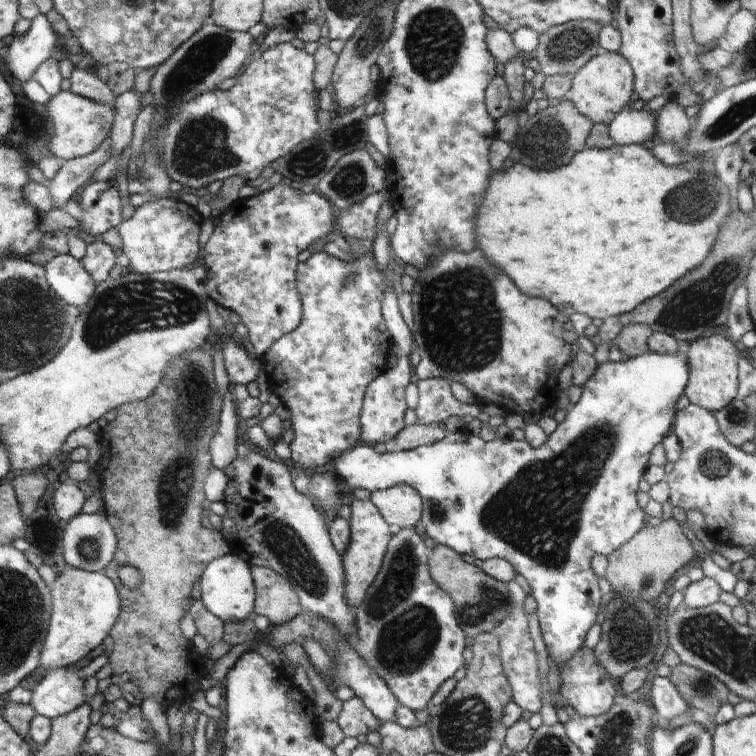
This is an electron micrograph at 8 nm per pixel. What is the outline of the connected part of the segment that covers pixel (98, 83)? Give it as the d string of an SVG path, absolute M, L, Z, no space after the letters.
M76 68L72 72L70 80L72 85L71 91L74 91L75 94L83 95L117 108L118 96L102 78L99 78L96 71L92 69L82 70L82 68Z

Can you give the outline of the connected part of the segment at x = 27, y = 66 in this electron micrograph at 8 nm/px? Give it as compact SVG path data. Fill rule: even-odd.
M42 13L34 20L33 28L26 35L10 40L6 62L14 76L26 82L33 79L40 66L61 46L62 37L54 30L54 24Z

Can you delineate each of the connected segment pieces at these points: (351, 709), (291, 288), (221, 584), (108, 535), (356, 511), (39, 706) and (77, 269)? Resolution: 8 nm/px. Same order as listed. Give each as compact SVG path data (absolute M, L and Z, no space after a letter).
M356 696L343 702L336 722L346 737L354 738L360 734L368 735L371 731L376 731L380 724L379 719L367 710L362 700Z
M274 186L268 192L259 192L255 196L250 196L248 198L238 198L233 204L230 204L226 210L222 212L218 220L214 224L214 232L210 236L210 240L204 244L203 254L205 258L202 259L202 266L208 274L206 278L205 286L207 294L211 297L216 304L235 312L242 319L242 323L248 329L248 340L252 343L254 347L254 352L256 353L255 357L258 360L262 360L265 354L281 337L284 337L284 334L292 333L301 322L301 301L300 294L297 292L297 265L298 265L298 254L302 250L306 250L310 244L318 242L318 240L324 240L336 226L336 218L332 214L332 208L328 204L328 200L322 198L317 193L303 194L301 190L296 190L290 188L290 186Z
M230 553L212 560L203 571L200 578L202 587L201 602L204 607L217 618L226 622L241 622L248 619L248 614L254 608L254 574L246 560Z
M80 514L66 523L65 558L72 567L86 571L104 572L115 560L119 549L119 536L106 515Z
M355 499L351 508L352 517L348 521L351 526L351 542L342 558L345 571L345 596L348 605L356 611L358 606L363 605L367 591L379 575L389 541L394 536L394 529L384 520L379 508L370 499Z
M59 669L54 672L49 672L41 683L33 690L31 704L34 706L37 715L43 715L50 718L53 722L58 718L65 716L83 706L86 701L86 692L84 692L84 682L78 672L71 669Z
M57 255L47 265L50 287L68 305L86 307L95 297L99 283L74 256Z

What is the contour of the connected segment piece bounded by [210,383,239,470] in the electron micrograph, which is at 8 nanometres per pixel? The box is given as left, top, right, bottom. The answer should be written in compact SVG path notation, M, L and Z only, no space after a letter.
M229 384L229 390L223 398L222 413L219 415L219 431L213 435L210 452L211 464L216 469L223 470L237 456L236 429L239 427L239 417L235 406L234 384Z

